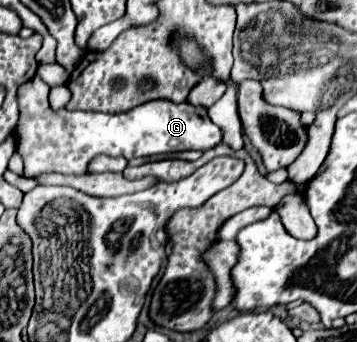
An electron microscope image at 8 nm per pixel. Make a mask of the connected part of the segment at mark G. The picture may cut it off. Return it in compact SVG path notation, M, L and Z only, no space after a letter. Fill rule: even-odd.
M34 77L18 89L20 119L18 119L18 153L24 159L26 179L40 173L86 173L88 163L96 155L110 157L148 157L176 151L208 151L222 143L222 129L216 127L210 117L202 117L196 107L188 103L148 101L126 113L70 113L60 109L54 113L48 103L48 85Z

